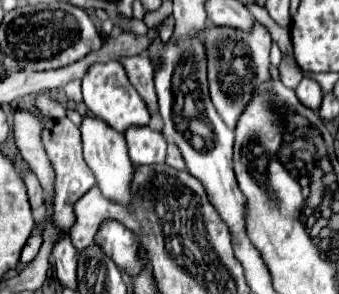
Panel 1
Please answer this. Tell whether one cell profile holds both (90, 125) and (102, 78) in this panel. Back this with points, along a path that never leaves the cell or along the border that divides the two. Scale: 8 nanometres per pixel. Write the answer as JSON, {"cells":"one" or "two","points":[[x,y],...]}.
{"cells":"two","points":[[90,113],[92,113],[92,115],[97,116],[97,118],[104,120],[107,124],[109,124],[110,127],[117,129],[117,132],[124,133]]}

